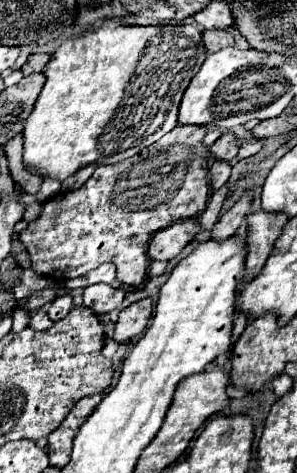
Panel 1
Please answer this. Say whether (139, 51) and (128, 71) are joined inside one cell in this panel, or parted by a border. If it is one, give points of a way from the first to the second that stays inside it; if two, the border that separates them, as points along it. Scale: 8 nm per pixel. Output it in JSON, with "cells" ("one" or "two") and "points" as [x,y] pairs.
{"cells":"one","points":[[132,63]]}

